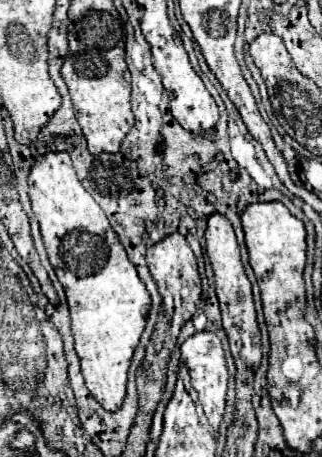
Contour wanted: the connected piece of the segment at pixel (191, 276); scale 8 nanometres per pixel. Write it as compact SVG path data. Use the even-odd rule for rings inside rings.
M173 232L167 238L163 238L161 242L149 246L147 248L147 266L159 286L163 304L167 304L161 310L197 310L197 304L201 298L201 278L197 272L195 254L189 248L183 234Z

